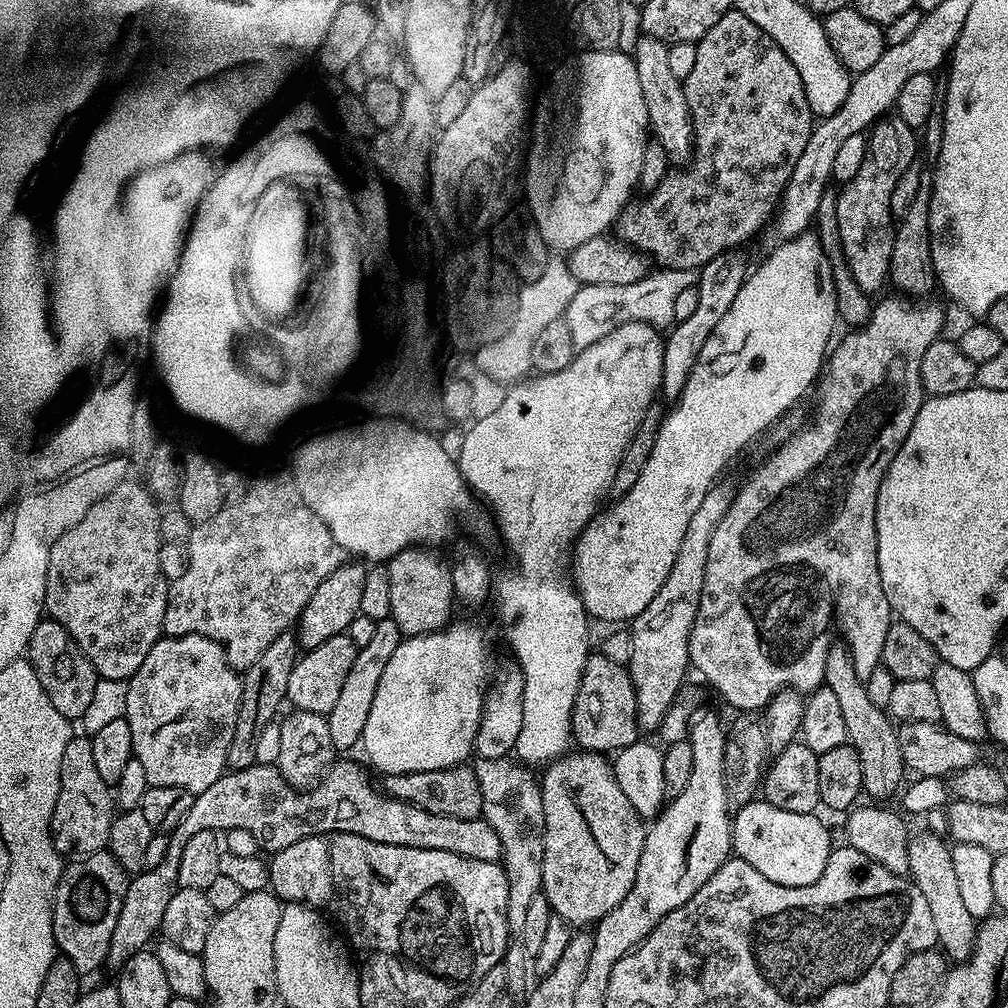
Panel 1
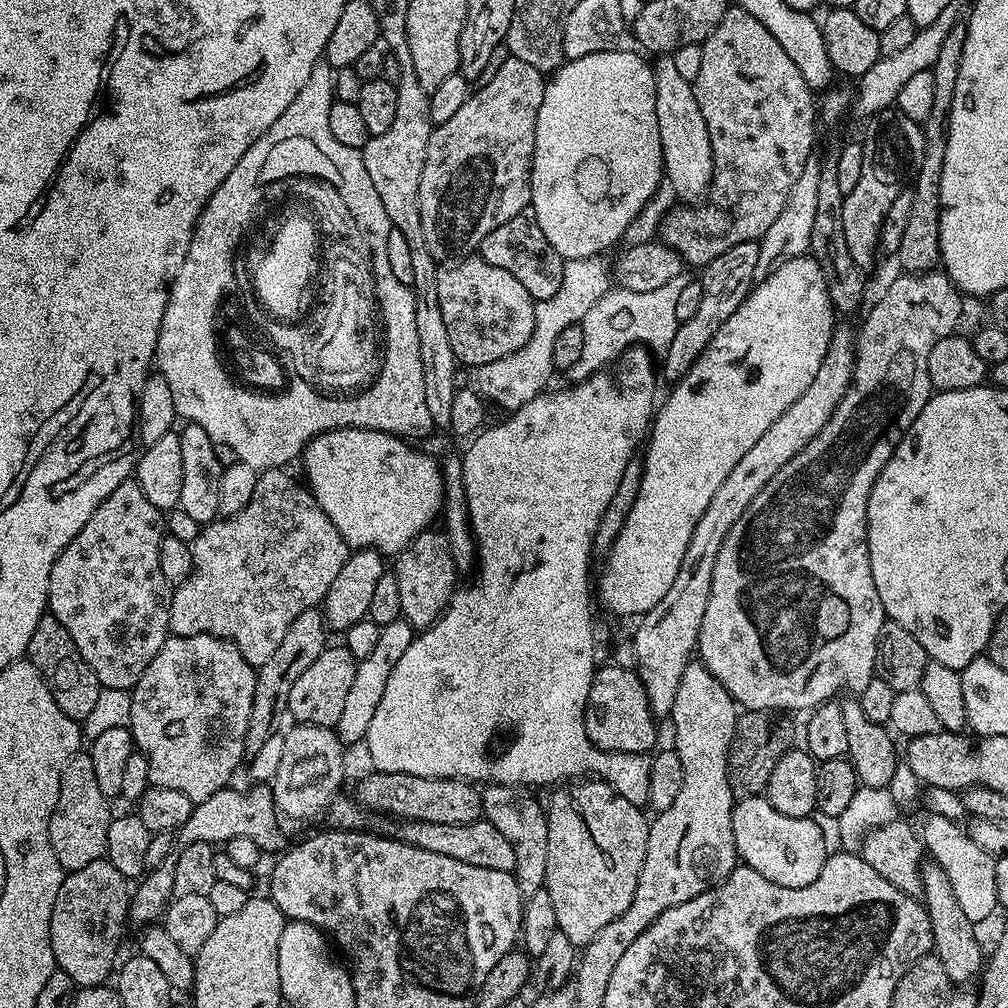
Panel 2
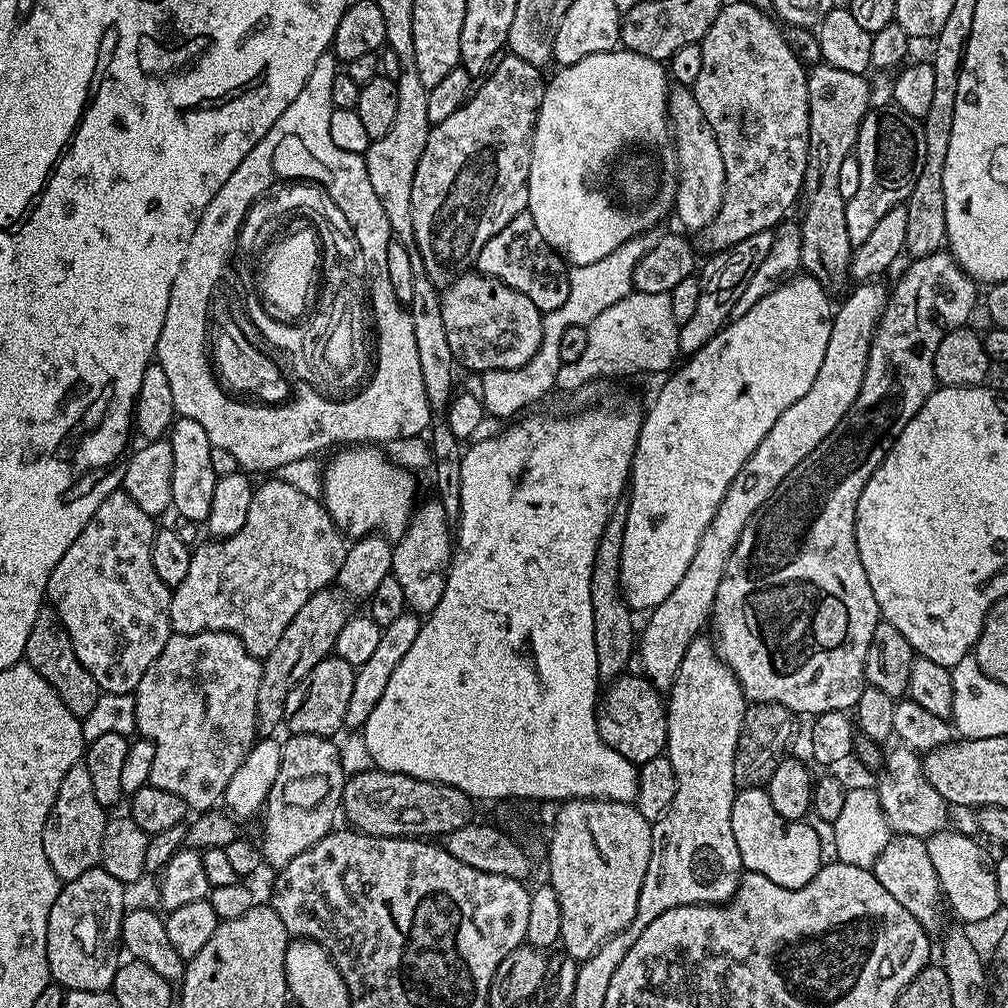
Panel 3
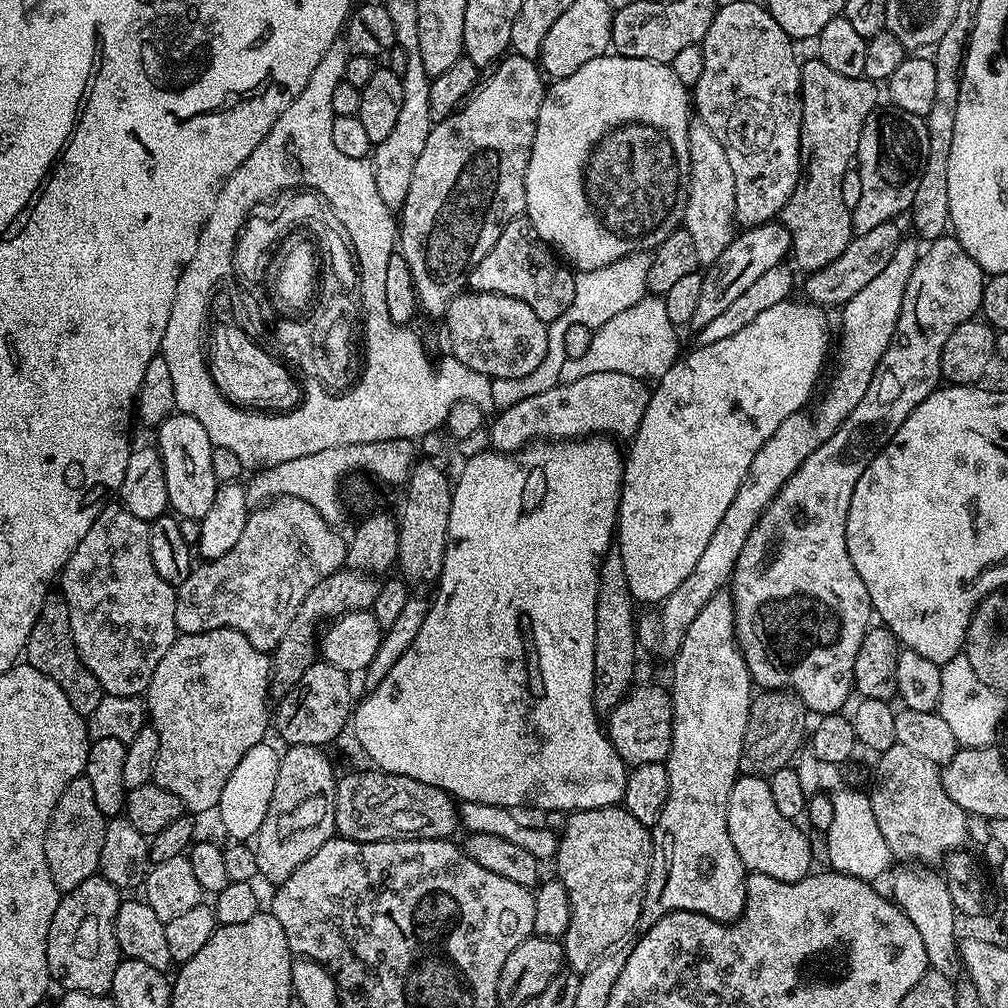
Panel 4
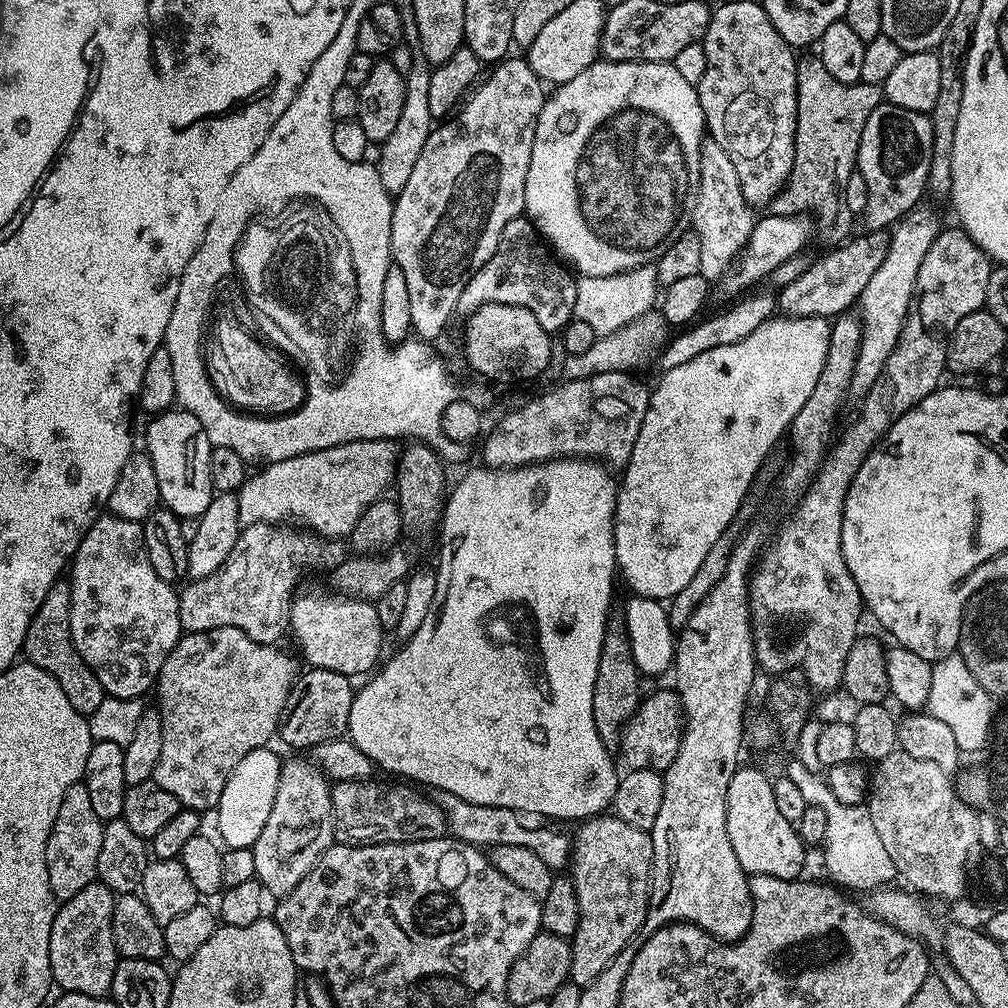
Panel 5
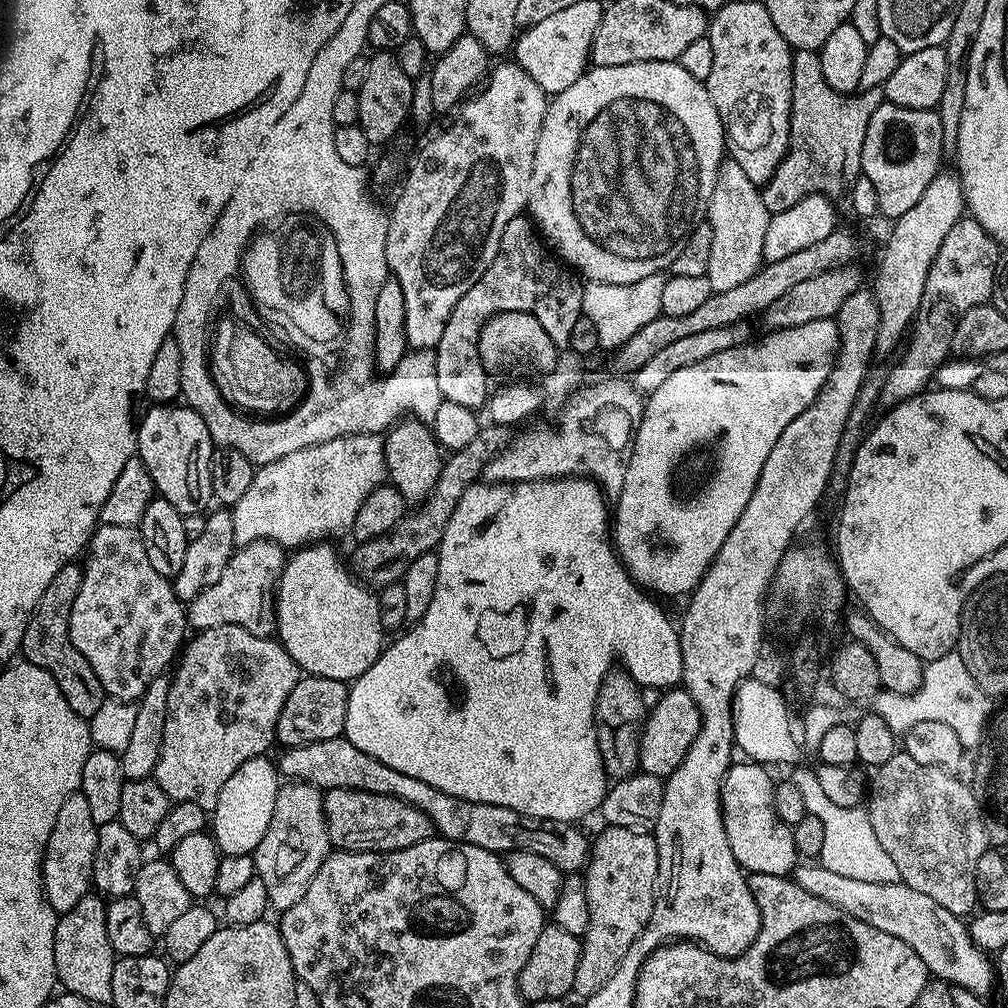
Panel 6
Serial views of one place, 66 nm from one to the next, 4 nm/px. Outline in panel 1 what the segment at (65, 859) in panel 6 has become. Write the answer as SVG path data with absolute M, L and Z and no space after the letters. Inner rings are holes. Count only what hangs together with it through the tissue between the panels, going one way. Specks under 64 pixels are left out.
M84 734L73 735L62 753L58 802L52 811L52 841L61 857L79 858L101 851L110 838L113 815L114 792L98 775L91 739Z

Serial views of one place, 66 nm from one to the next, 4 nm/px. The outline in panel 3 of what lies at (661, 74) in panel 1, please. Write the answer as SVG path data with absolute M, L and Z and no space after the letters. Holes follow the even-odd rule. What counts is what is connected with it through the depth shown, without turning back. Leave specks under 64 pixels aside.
M669 87L668 123L672 126L672 139L676 141L676 163L678 165L674 216L680 219L682 227L689 228L689 230L684 230L689 233L693 232L692 234L699 234L710 222L714 222L724 201L726 166L722 166L722 150L718 150L718 138L714 138L714 130L710 130L710 122L706 122L706 114L702 114L702 106L698 106L698 98L693 94L691 87Z

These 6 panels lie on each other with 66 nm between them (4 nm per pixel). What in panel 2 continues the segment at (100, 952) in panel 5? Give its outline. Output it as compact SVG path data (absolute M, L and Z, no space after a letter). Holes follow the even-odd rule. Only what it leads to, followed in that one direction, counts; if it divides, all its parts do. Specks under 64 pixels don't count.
M101 858L82 866L82 870L67 873L58 890L50 918L50 946L56 968L70 974L80 988L94 988L105 983L117 967L116 951L124 936L124 924L129 923L129 877L118 874L114 866Z

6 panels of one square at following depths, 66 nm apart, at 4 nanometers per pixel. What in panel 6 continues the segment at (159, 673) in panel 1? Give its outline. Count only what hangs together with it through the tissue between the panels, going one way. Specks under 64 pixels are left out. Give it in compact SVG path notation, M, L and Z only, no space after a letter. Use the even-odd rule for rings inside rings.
M233 624L206 628L197 636L200 637L192 645L187 645L189 648L179 661L177 674L171 679L166 730L154 778L162 790L166 790L169 801L194 802L194 806L211 810L230 774L234 774L242 762L265 755L269 751L267 748L277 743L278 714L282 714L282 706L286 706L286 698L290 698L290 690L294 690L302 673L279 639L256 636Z

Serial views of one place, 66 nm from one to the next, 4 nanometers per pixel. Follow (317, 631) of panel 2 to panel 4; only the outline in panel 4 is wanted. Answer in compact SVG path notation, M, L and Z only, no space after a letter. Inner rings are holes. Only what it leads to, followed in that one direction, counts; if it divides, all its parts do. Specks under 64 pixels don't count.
M343 568L329 578L322 579L318 585L314 586L314 589L310 590L300 605L300 611L291 620L287 634L279 640L278 646L273 649L272 686L270 689L273 697L282 698L298 682L310 665L315 663L314 628L316 624L313 616L322 618L328 615L328 617L344 615L349 611L369 611L374 604L374 599L378 596L380 585L381 583L371 573L361 572L360 569Z

